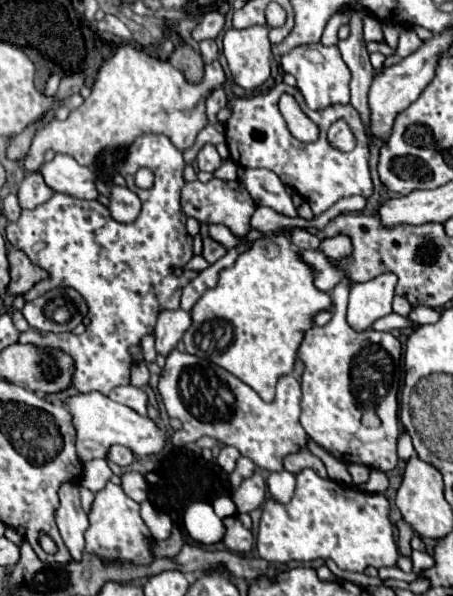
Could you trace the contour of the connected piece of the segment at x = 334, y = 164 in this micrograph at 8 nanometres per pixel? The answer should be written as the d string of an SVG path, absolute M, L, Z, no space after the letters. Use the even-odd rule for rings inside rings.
M285 83L275 85L265 95L255 95L249 99L233 99L229 101L229 105L233 107L233 115L225 123L225 139L227 139L227 147L229 147L229 155L233 163L239 167L271 169L283 181L283 185L293 187L311 205L315 217L327 211L329 207L333 207L341 197L351 197L351 195L369 197L373 193L373 183L371 183L371 173L369 173L369 163L367 163L369 161L369 137L367 137L365 127L361 125L361 119L357 117L357 111L351 105L331 105L329 109L323 109L323 111L311 111L305 105L305 99L299 93L299 89L289 87ZM283 93L291 93L301 105L303 113L311 117L311 121L319 127L321 133L315 143L301 143L289 133L285 119L277 107L277 101ZM337 119L347 121L355 133L357 147L349 153L337 151L335 147L327 143L325 131Z

